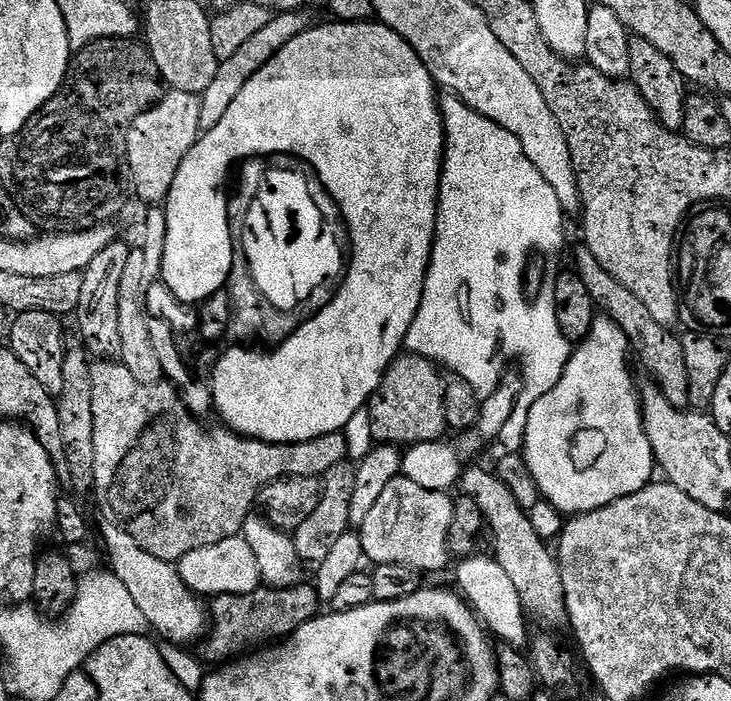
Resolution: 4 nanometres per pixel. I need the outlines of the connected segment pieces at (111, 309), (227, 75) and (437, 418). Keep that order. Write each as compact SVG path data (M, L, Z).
M116 239L102 254L94 257L94 262L85 268L82 275L82 299L74 313L74 321L80 329L78 335L88 351L89 357L96 360L119 361L122 354L122 337L118 330L118 285L122 283L122 274L126 267L126 258L130 258L132 248L123 244L123 239Z
M297 10L273 15L272 20L266 22L265 28L259 34L254 34L254 38L248 39L232 57L221 60L218 74L214 74L210 86L206 86L206 90L199 93L202 106L201 133L209 132L214 126L218 126L226 110L230 110L230 102L234 102L234 98L242 94L242 86L246 86L246 82L250 82L250 78L254 78L254 74L258 74L258 70L262 70L262 66L266 66L266 62L270 62L270 58L274 58L274 54L278 54L278 50L282 50L286 42L298 38L298 34L309 28L310 20L307 20L304 14L303 11Z
M411 350L405 351L385 370L378 390L366 405L366 411L372 438L377 445L411 446L441 439L449 431L441 369Z

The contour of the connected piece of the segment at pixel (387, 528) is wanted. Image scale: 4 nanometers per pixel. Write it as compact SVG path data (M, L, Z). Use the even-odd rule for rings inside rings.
M400 474L396 480L386 486L386 490L379 495L378 502L371 507L370 514L358 527L358 535L362 542L362 550L365 557L373 565L401 564L418 569L421 574L428 572L440 572L450 561L448 550L448 535L450 534L450 522L454 518L454 500L448 492L435 492L418 486L418 482L410 482Z

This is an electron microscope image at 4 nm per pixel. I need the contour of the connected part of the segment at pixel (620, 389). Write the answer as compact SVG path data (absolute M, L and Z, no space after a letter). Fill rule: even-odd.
M597 315L588 337L575 345L568 357L562 378L558 378L553 388L541 391L541 396L528 412L522 455L539 495L545 501L548 499L560 512L593 512L602 506L610 506L610 502L618 498L638 494L638 490L649 483L654 463L652 447L650 438L646 438L644 419L640 413L640 393L628 369L628 356L630 360L628 339L623 330L607 316Z

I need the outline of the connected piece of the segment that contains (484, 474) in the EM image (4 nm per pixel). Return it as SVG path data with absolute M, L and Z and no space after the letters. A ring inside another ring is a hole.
M469 467L460 477L459 487L463 495L472 499L478 505L478 510L482 510L482 518L486 518L488 529L492 532L491 543L494 545L496 562L514 582L527 615L533 621L536 619L544 630L565 627L568 624L568 611L560 566L550 548L548 552L539 530L532 525L532 516L518 504L508 485L484 468Z

